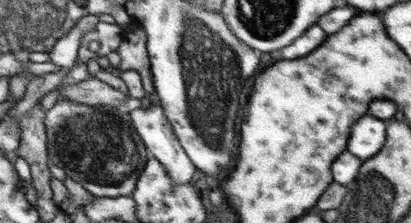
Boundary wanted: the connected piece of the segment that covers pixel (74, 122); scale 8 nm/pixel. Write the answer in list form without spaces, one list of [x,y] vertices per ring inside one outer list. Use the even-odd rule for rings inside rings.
[[[60,99],[47,111],[46,125],[53,163],[84,185],[118,185],[128,177],[136,181],[150,158],[131,115],[124,108],[108,105],[93,107]]]

